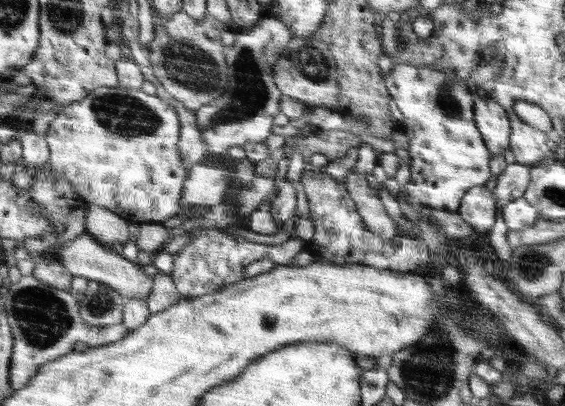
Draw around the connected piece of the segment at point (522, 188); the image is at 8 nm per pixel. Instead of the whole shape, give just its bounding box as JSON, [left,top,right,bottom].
[495,162,530,207]

